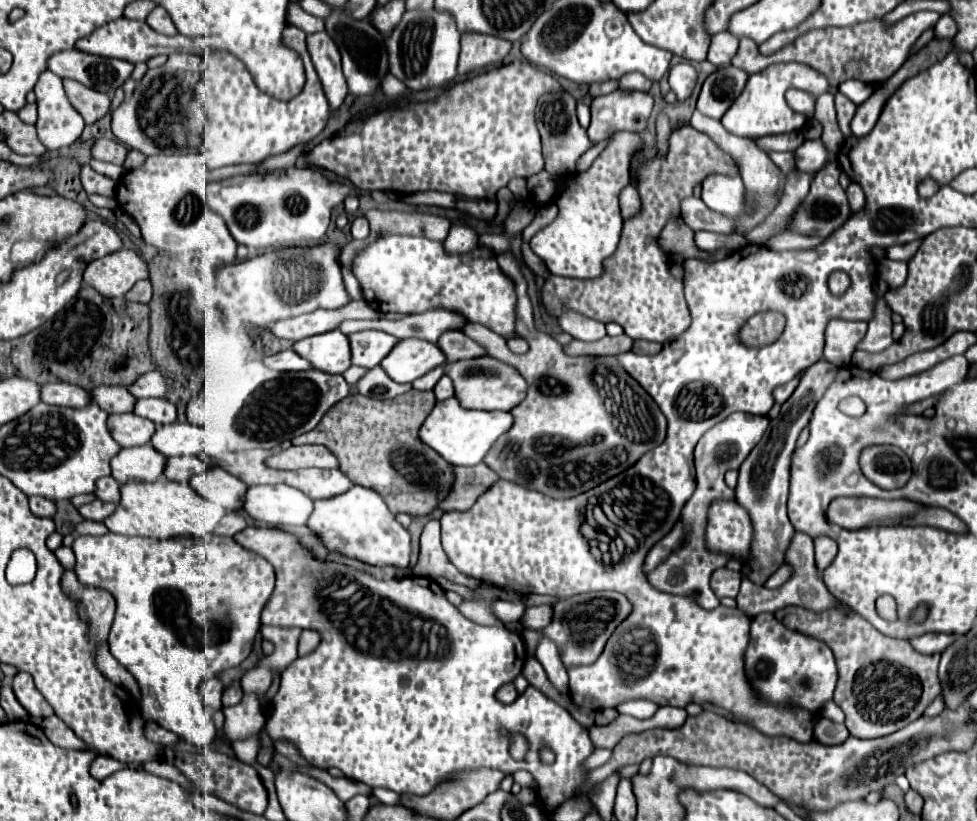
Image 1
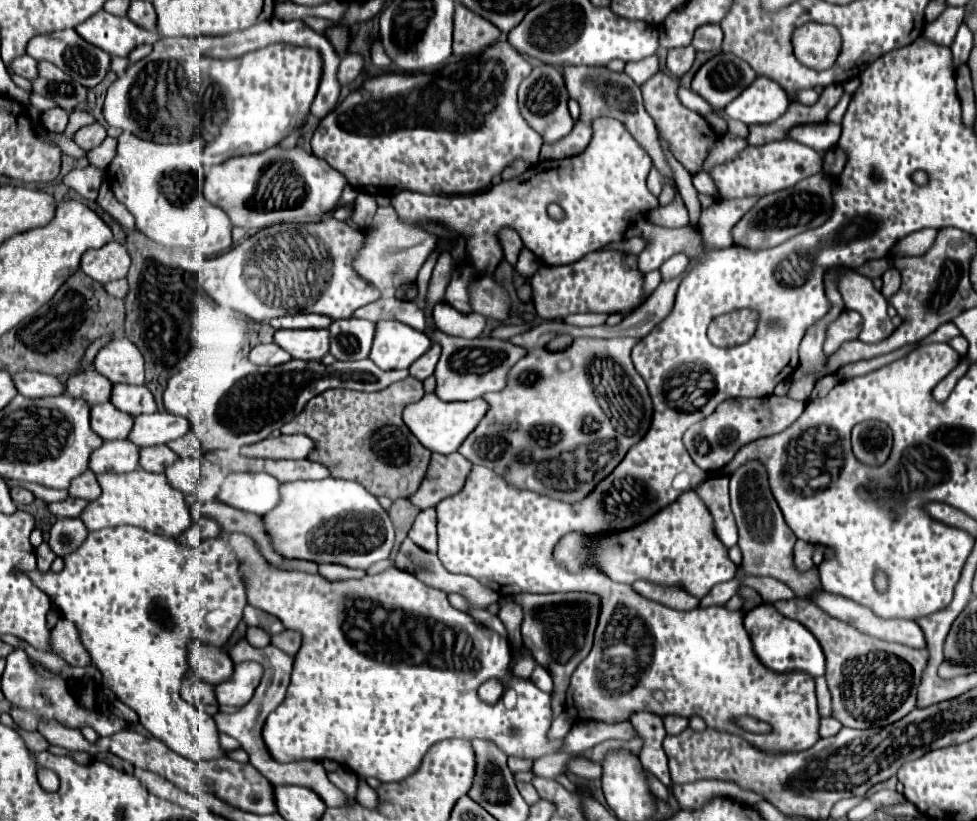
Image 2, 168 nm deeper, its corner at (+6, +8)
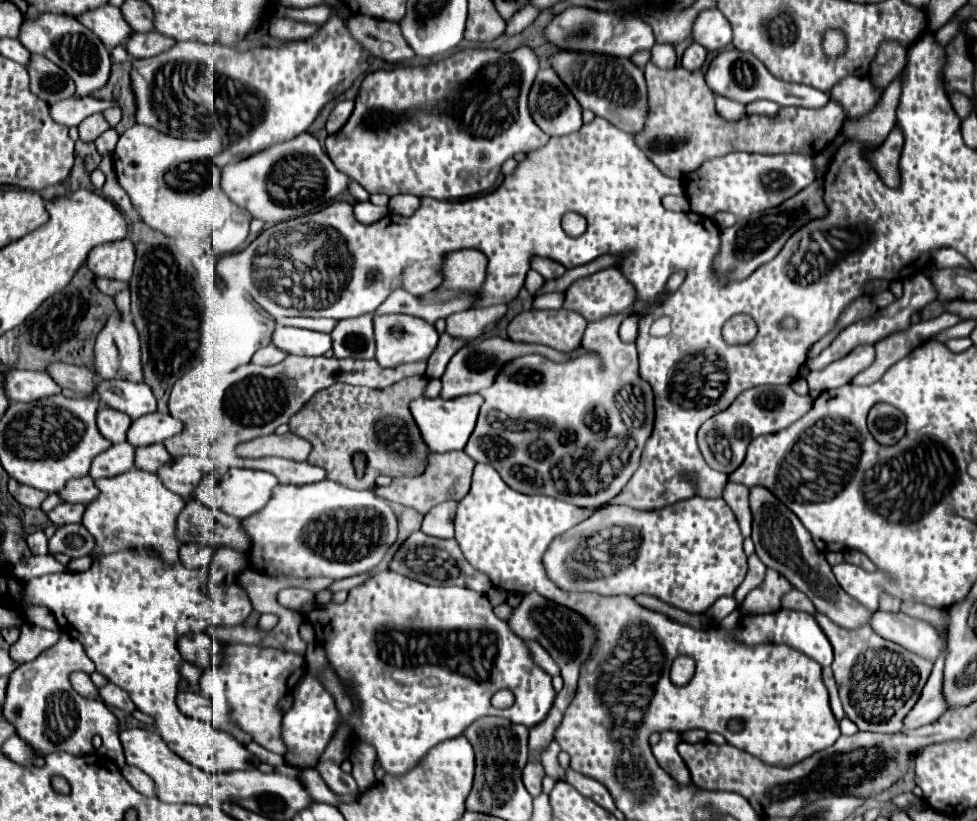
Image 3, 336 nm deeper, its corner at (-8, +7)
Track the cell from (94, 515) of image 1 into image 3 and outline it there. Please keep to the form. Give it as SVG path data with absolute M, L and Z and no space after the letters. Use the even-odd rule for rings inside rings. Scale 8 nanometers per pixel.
M60 503L58 507L54 507L48 513L48 519L54 525L68 525L68 523L80 523L84 513L84 505L68 505L68 503Z

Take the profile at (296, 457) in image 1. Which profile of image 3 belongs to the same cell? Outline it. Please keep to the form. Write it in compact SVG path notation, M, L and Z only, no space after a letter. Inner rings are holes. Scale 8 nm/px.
M264 435L252 441L240 443L240 457L284 457L292 461L306 461L312 445L298 435Z

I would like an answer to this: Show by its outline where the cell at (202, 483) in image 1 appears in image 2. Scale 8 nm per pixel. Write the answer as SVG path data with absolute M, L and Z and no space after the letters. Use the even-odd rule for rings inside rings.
M194 458L178 460L164 474L166 474L170 486L184 492L186 496L192 496L192 494L198 492L198 482L200 482L200 474L202 474L202 462L194 460Z

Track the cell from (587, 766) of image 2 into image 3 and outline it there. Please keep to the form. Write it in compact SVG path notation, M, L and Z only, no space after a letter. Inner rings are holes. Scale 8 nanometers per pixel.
M528 761L528 765L522 771L522 783L526 785L526 789L528 789L528 793L532 797L540 795L540 791L542 791L542 779L544 779L542 763L540 761Z

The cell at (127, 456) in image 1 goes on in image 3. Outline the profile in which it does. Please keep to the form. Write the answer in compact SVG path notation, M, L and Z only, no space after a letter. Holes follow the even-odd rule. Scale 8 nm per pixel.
M116 443L104 453L100 453L92 465L90 465L90 477L100 479L100 477L114 477L118 473L130 471L134 467L134 451L130 443Z

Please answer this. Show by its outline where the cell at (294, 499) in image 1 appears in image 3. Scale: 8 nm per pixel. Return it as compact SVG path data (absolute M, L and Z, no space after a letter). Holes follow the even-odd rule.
M228 469L220 481L216 483L216 489L212 493L212 483L208 483L208 477L202 479L202 483L196 487L194 491L194 497L196 501L200 501L204 507L212 509L220 509L222 513L226 515L232 515L232 517L238 517L238 519L244 519L244 517L250 517L252 513L260 511L270 495L272 495L272 489L278 485L278 479L272 475L272 473L266 473L266 471L252 471L252 469ZM214 495L214 497L212 497Z

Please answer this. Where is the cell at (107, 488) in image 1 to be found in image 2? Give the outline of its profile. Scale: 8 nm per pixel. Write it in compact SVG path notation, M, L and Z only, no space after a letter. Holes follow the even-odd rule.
M86 470L86 474L80 474L78 478L74 478L68 492L72 498L86 498L92 502L102 494L102 488L98 486L96 474L92 470Z

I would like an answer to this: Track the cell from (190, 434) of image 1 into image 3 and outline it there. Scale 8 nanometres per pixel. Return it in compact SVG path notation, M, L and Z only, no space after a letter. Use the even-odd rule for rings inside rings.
M150 413L150 415L142 415L140 419L132 421L126 441L134 447L162 443L164 439L178 435L182 429L184 429L184 425L180 425L178 419L172 419L172 415Z

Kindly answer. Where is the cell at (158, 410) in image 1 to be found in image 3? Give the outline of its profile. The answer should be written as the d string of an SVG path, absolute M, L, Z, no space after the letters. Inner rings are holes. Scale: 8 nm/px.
M100 379L96 383L96 397L108 407L126 413L130 419L138 419L156 411L156 399L146 383Z

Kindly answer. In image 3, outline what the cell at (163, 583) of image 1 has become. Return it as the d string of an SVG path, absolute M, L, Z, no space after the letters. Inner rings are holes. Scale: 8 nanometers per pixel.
M126 549L122 553L100 555L100 559L92 561L92 567L80 575L42 575L24 583L24 603L30 607L46 607L58 623L58 629L72 639L78 639L86 651L86 655L94 661L96 671L102 673L110 683L122 687L130 693L134 705L156 719L156 727L168 747L182 757L184 761L192 763L194 767L206 773L224 773L224 771L242 771L254 769L260 765L258 757L252 755L244 745L232 739L228 733L212 729L208 723L200 723L196 719L188 719L180 715L176 707L176 693L178 693L178 665L182 657L176 649L176 639L180 635L206 631L208 625L240 625L252 611L252 603L238 581L230 581L224 585L224 599L210 599L202 587L210 583L208 567L192 569L180 567L180 563L172 567L164 567L162 559L144 559L144 555L136 555L136 549Z

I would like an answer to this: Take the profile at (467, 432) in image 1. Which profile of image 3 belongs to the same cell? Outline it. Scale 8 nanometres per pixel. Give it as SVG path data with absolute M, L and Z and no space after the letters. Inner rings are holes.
M462 395L456 399L428 399L428 397L418 397L410 403L410 413L422 433L422 439L428 447L428 451L434 453L446 453L454 449L462 449L472 433L472 427L476 425L476 415L480 411L482 397L480 395Z

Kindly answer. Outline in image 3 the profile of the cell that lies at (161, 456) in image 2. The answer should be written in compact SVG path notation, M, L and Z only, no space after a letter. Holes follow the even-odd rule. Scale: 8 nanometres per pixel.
M160 443L148 445L148 447L138 447L134 457L136 457L136 467L142 471L150 471L150 473L156 473L170 459L168 451L164 451L164 447Z

